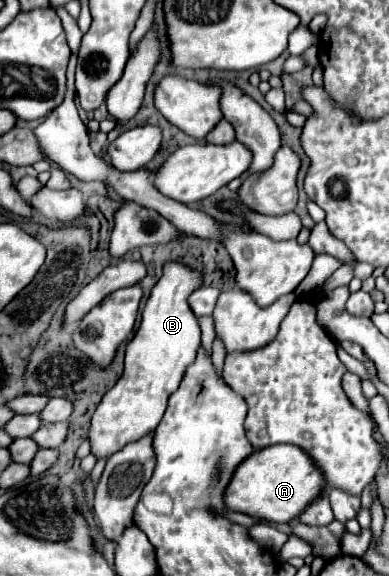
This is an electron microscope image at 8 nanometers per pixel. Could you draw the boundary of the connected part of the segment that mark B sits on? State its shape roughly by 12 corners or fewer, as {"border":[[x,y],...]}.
{"border":[[170,262],[92,416],[98,460],[160,424],[200,346],[200,274]]}

